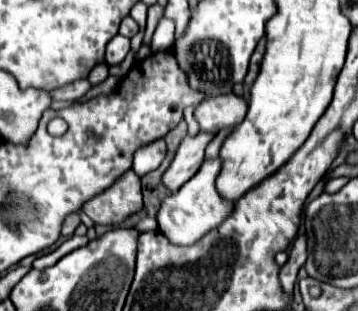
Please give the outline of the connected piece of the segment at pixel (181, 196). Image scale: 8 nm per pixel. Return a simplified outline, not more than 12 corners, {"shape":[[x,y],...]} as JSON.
{"shape":[[205,157],[179,191],[163,199],[159,231],[195,243],[231,215],[215,179],[221,157]]}

